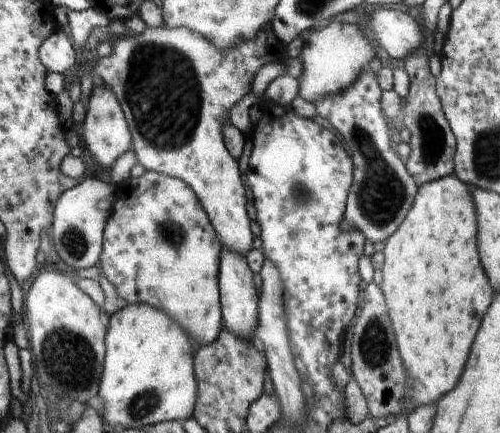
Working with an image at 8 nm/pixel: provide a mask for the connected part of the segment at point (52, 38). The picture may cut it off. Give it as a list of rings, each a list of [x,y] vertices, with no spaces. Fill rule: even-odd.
[[[59,28],[41,43],[39,59],[49,73],[65,73],[75,65],[74,48],[69,36]]]

